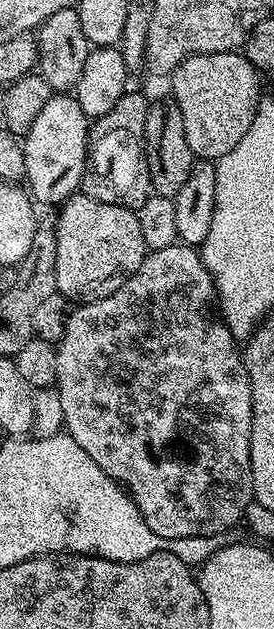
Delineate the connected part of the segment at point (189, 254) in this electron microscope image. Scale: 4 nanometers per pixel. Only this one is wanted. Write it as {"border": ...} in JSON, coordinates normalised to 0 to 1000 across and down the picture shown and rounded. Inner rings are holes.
{"border":[[[653,385],[628,391],[599,391],[599,397],[569,397],[566,401],[536,399],[526,417],[511,417],[511,429],[496,429],[496,436],[482,436],[423,461],[409,461],[409,467],[394,467],[380,474],[339,477],[318,483],[285,483],[281,486],[259,488],[241,506],[234,531],[204,548],[212,556],[204,563],[204,622],[219,633],[219,652],[226,653],[226,672],[237,687],[307,714],[307,722],[321,722],[321,728],[336,728],[336,734],[350,734],[350,741],[394,760],[416,763],[420,768],[442,771],[471,784],[478,793],[489,795],[493,804],[507,808],[511,817],[522,819],[526,830],[540,833],[544,841],[599,857],[664,857],[704,855],[719,851],[803,849],[839,838],[865,835],[880,828],[869,825],[894,817],[898,806],[920,801],[927,785],[927,774],[920,773],[920,734],[912,733],[912,704],[920,703],[920,614],[898,593],[887,561],[876,558],[854,533],[839,529],[839,521],[807,507],[777,509],[763,502],[766,488],[777,491],[785,483],[788,466],[781,463],[781,444],[774,442],[774,436],[745,423],[726,396]]]}

